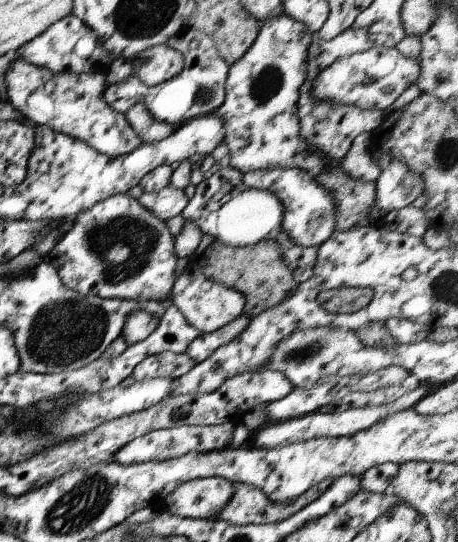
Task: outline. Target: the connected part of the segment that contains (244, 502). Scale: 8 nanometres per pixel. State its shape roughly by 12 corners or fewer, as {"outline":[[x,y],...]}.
{"outline":[[325,478],[289,505],[271,503],[253,484],[232,484],[231,499],[210,518],[236,526],[286,520],[316,500]]}

